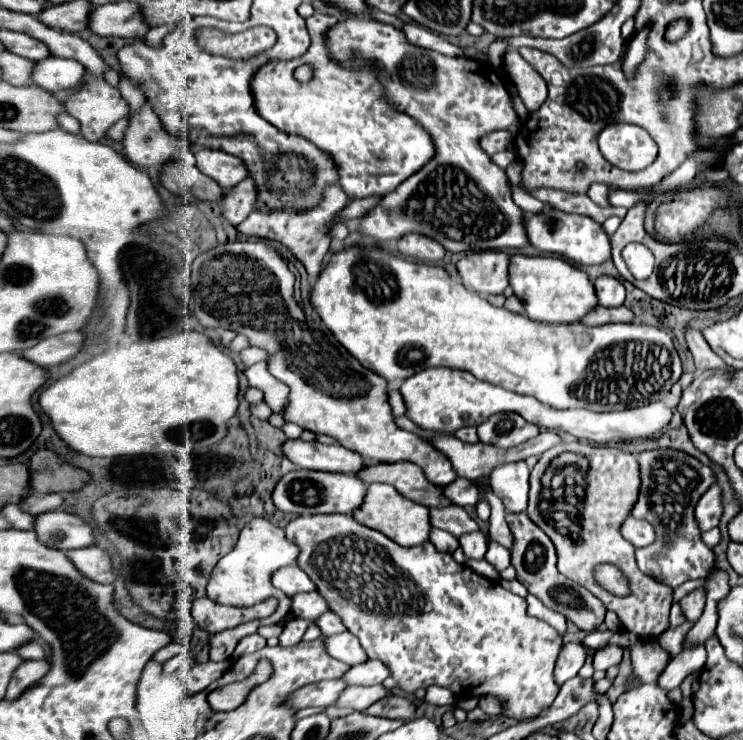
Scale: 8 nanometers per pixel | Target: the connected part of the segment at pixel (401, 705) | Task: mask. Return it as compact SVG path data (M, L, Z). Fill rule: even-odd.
M388 696L378 702L374 702L366 714L370 716L380 716L380 718L390 718L390 720L412 720L416 716L416 704L402 698L402 696Z

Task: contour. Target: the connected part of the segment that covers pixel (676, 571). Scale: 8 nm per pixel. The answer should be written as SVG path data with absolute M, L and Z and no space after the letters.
M648 450L638 456L638 462L642 486L640 498L632 508L632 516L648 520L656 530L656 542L636 550L638 568L670 588L676 588L688 580L704 578L714 568L714 552L700 540L700 528L696 528L694 520L694 506L714 482L712 470L678 450Z

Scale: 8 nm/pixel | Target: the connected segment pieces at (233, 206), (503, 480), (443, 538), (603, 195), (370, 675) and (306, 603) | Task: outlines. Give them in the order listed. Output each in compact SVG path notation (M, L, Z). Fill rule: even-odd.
M252 178L240 182L236 188L228 190L222 200L222 214L230 224L240 224L258 206L258 186Z
M524 460L498 464L490 474L494 494L502 500L506 512L524 512L528 504L530 470Z
M432 530L430 532L430 542L438 548L438 550L444 550L444 552L454 552L460 544L458 544L458 538L454 538L452 534L448 534L448 532L444 532L444 530Z
M594 183L588 189L587 195L593 200L594 203L601 207L610 207L608 201L609 188L606 185Z
M368 660L360 666L352 666L344 674L344 680L348 680L348 684L356 684L356 686L372 686L372 684L382 684L388 676L390 676L390 668L384 662Z
M308 592L308 594L300 594L300 596L292 596L292 614L296 618L304 618L304 620L318 620L322 614L330 612L328 602L318 594L318 592Z

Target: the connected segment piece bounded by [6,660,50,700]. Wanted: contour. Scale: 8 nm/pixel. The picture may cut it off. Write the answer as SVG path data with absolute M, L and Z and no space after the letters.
M26 660L26 662L18 668L16 676L12 676L12 682L10 682L10 686L8 686L6 698L8 698L8 700L16 700L24 690L28 690L28 688L34 686L36 682L40 682L40 680L48 674L48 670L50 670L50 664L48 664L46 660L40 660L40 662L36 662L36 660Z

